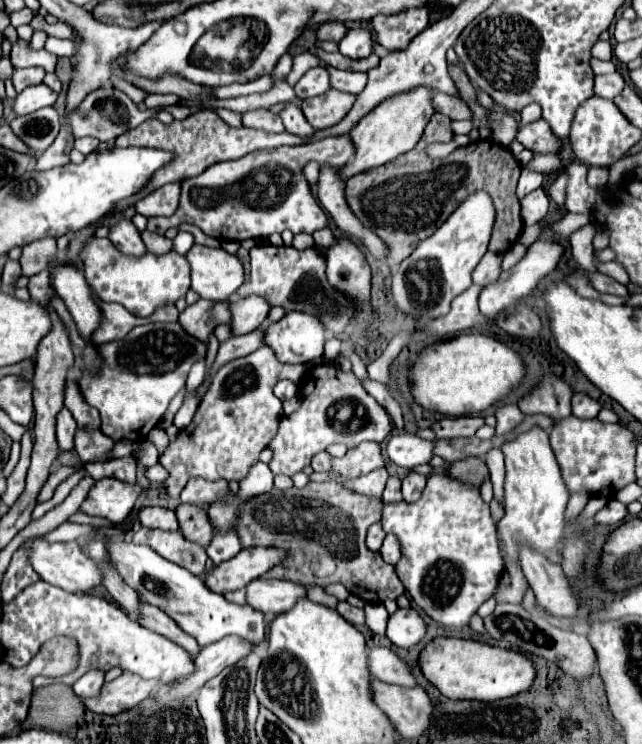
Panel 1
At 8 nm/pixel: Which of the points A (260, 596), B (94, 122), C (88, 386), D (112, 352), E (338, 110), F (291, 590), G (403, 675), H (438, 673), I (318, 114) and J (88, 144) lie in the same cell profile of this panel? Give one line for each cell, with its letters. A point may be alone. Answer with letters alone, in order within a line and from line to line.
A F
B
C D
E I
G
H
J

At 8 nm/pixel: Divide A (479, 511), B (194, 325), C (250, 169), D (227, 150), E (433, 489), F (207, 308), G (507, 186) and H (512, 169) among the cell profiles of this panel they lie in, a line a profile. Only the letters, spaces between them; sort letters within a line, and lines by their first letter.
A E
B F
C
D
G H

